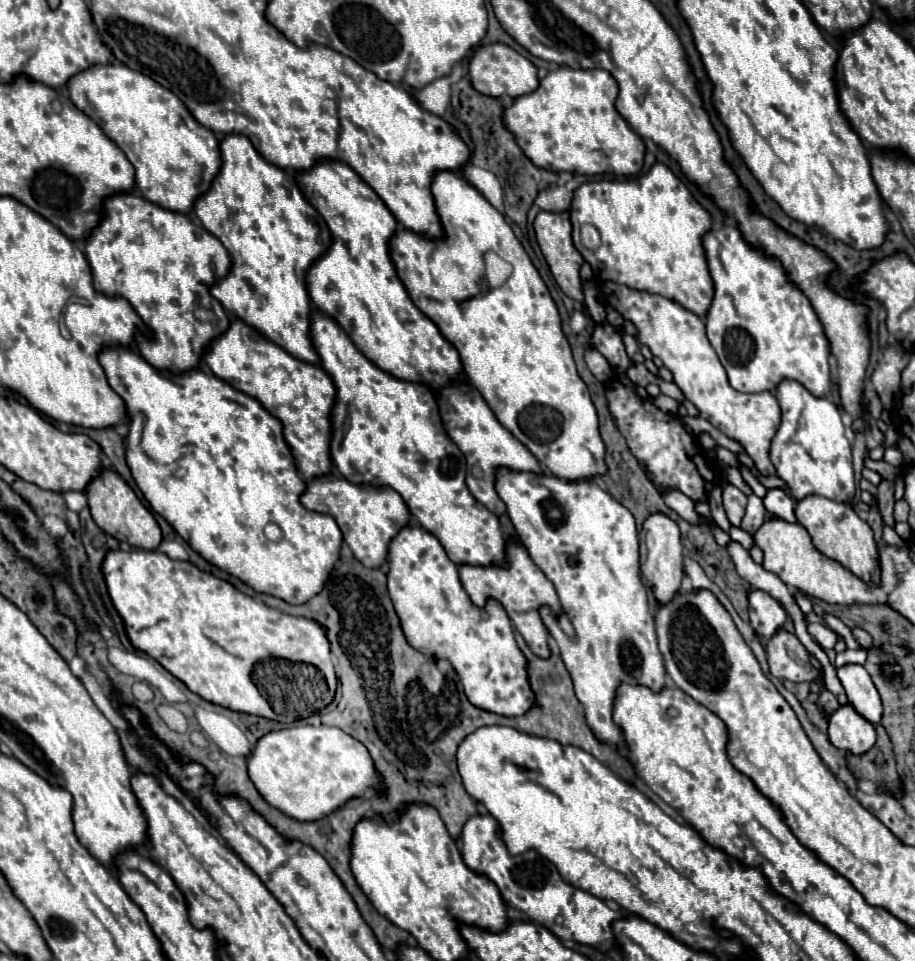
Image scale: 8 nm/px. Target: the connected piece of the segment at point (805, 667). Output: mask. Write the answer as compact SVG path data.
M778 630L768 640L766 646L766 658L772 676L780 680L790 680L790 682L812 682L822 676L820 670L816 670L810 664L808 650L802 646L802 642L796 638L796 634L788 630Z

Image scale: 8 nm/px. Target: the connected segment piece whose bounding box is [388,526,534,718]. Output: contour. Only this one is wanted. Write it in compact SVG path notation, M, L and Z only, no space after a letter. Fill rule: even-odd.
M408 526L400 530L400 534L390 542L388 566L390 566L388 592L396 608L396 614L400 618L402 632L406 634L406 640L410 642L410 646L414 646L418 652L428 654L436 660L440 658L448 660L450 666L456 670L464 686L464 694L468 696L472 706L478 706L480 710L490 710L498 716L508 716L508 718L526 714L526 710L534 706L534 692L530 688L530 680L526 672L528 660L516 644L512 622L508 614L504 612L504 608L496 600L488 600L484 608L474 606L460 584L456 564L446 556L438 538L424 528Z

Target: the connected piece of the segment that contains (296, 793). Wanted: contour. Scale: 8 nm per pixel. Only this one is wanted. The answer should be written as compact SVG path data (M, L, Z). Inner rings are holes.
M324 724L266 734L248 756L248 774L270 806L298 822L320 820L348 800L364 798L382 786L382 774L378 774L366 746L340 728Z

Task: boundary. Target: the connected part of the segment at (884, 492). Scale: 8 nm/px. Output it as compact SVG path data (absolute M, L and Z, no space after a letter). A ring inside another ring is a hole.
M880 482L880 486L878 486L878 502L880 502L880 514L884 518L884 524L894 526L894 518L892 518L894 482Z

